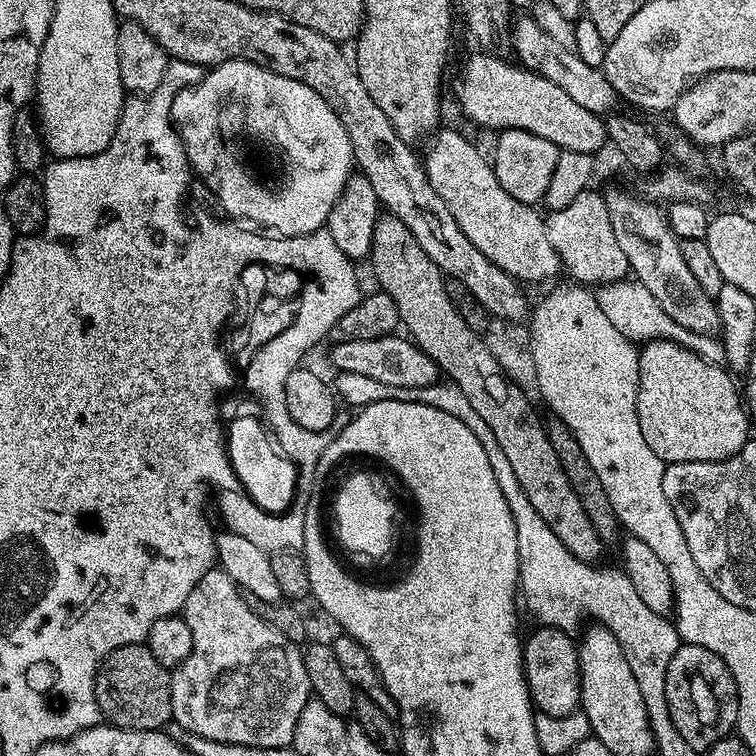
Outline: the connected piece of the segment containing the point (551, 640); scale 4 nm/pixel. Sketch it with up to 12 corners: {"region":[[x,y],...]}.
{"region":[[561,628],[535,629],[524,677],[535,711],[580,707],[580,649]]}

